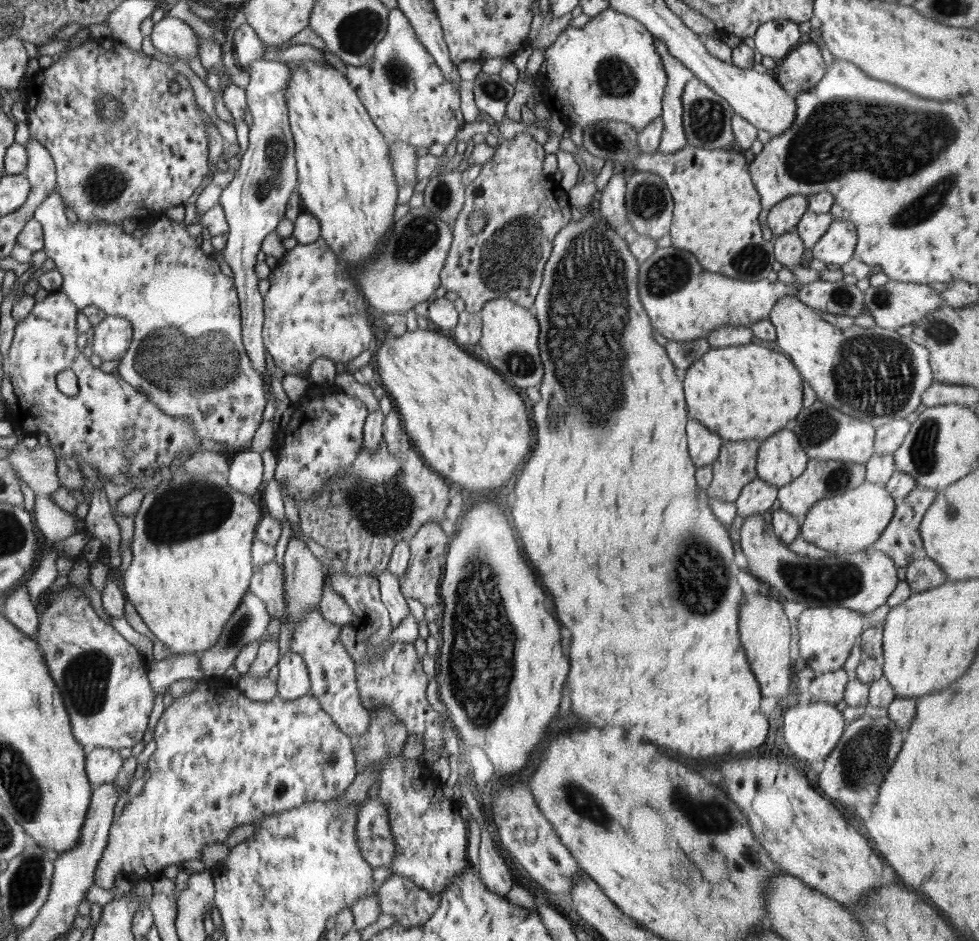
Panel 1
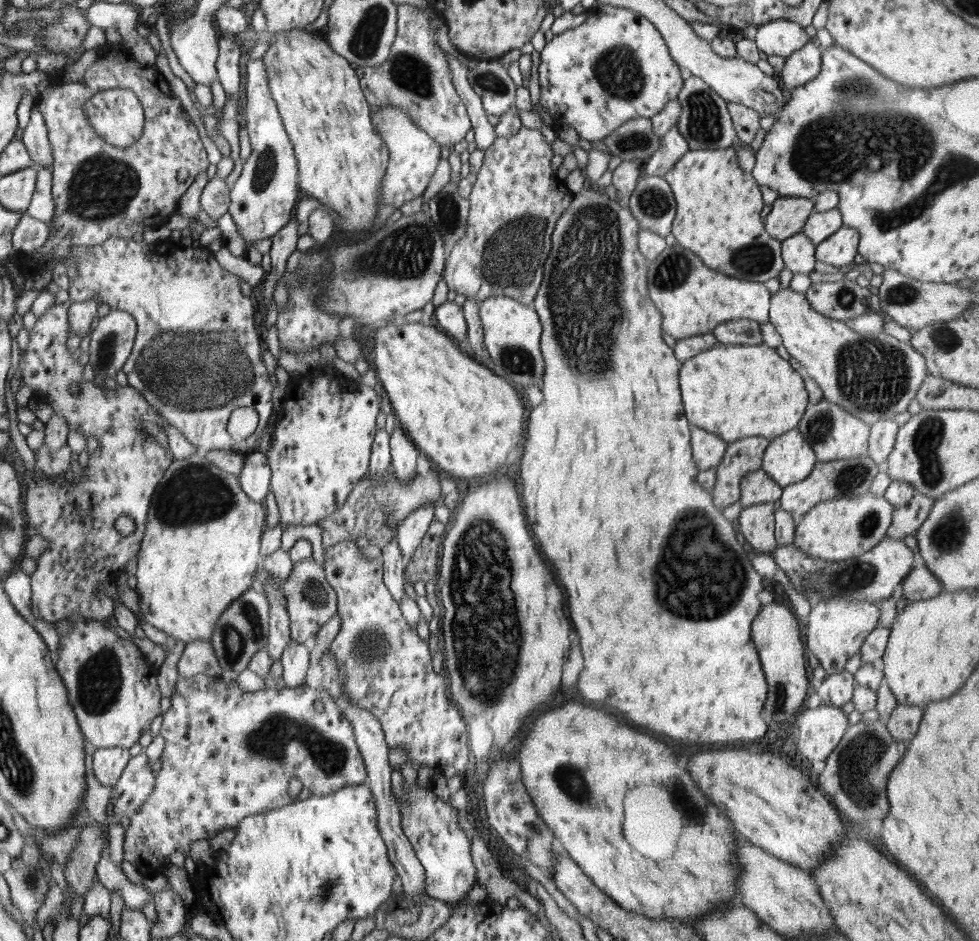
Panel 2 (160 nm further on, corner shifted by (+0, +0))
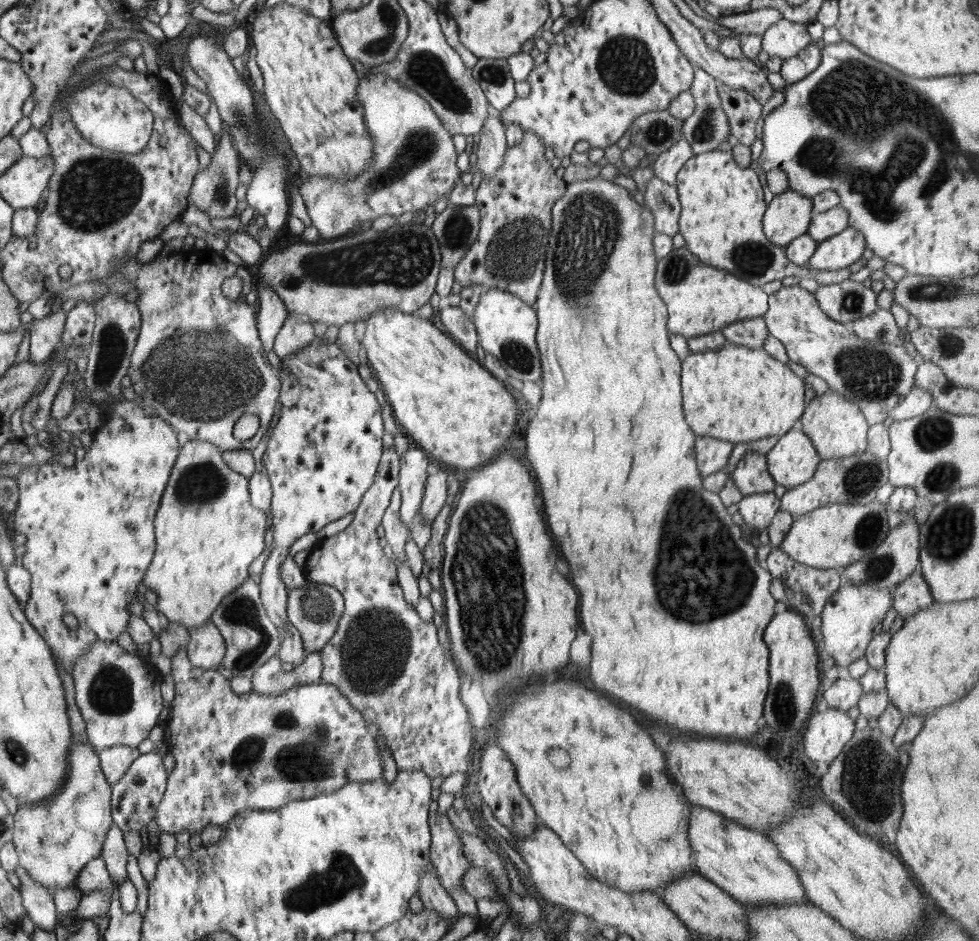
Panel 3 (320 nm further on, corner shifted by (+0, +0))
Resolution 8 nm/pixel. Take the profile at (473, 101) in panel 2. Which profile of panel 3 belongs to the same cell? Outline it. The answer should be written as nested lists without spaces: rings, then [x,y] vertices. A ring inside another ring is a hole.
[[[489,113],[489,118],[485,120],[483,129],[479,132],[481,141],[476,152],[478,156],[476,168],[482,177],[494,176],[504,164],[503,156],[508,147],[505,130],[506,126],[499,115]]]

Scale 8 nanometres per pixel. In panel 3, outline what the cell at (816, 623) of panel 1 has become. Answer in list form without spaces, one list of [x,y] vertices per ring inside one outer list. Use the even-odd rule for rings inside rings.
[[[846,584],[826,601],[820,616],[824,650],[835,660],[838,668],[844,671],[854,660],[865,656],[870,641],[883,629],[883,620],[891,606],[891,590],[869,584]]]

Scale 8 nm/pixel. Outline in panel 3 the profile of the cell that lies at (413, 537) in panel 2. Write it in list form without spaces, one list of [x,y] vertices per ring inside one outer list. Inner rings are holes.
[[[441,470],[427,477],[424,496],[422,503],[420,503],[421,509],[417,514],[418,518],[423,520],[423,523],[431,524],[440,509],[445,506],[448,496],[446,493],[446,478],[448,478],[446,471]]]

